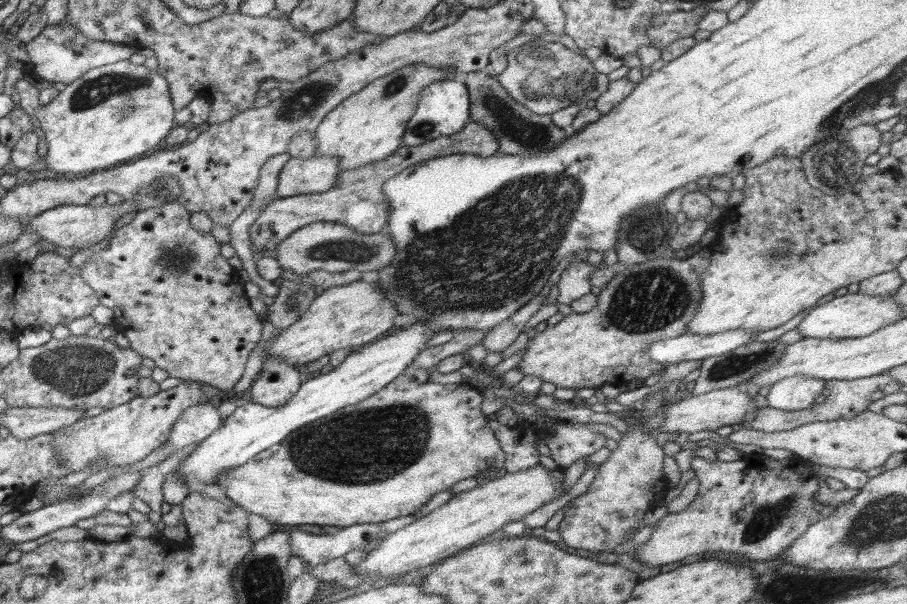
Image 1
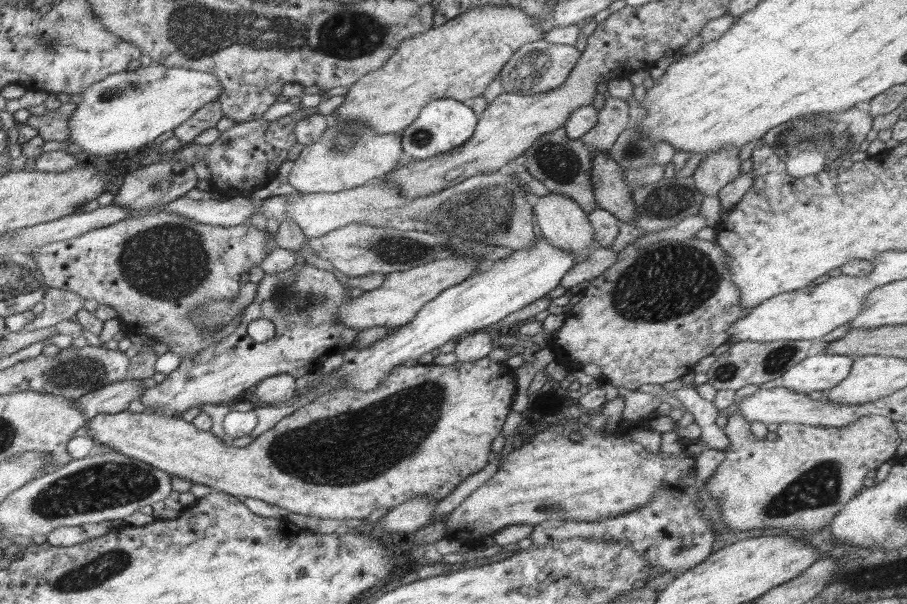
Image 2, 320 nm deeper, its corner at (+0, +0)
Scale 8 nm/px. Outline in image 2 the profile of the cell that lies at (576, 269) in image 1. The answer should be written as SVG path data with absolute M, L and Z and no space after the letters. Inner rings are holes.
M554 192L536 197L533 200L533 214L537 232L542 234L554 248L568 251L568 254L572 254L577 263L586 262L590 258L596 245L595 230L588 220L587 214L570 197Z

